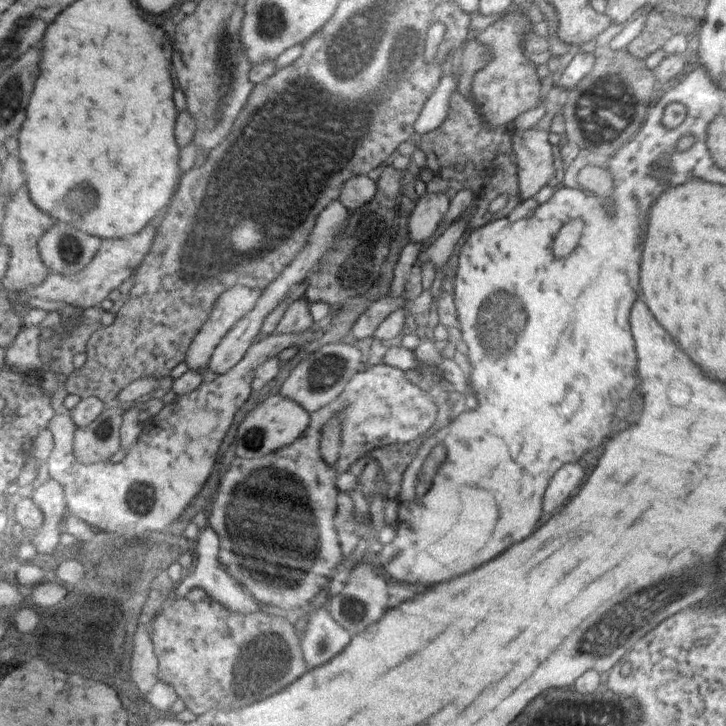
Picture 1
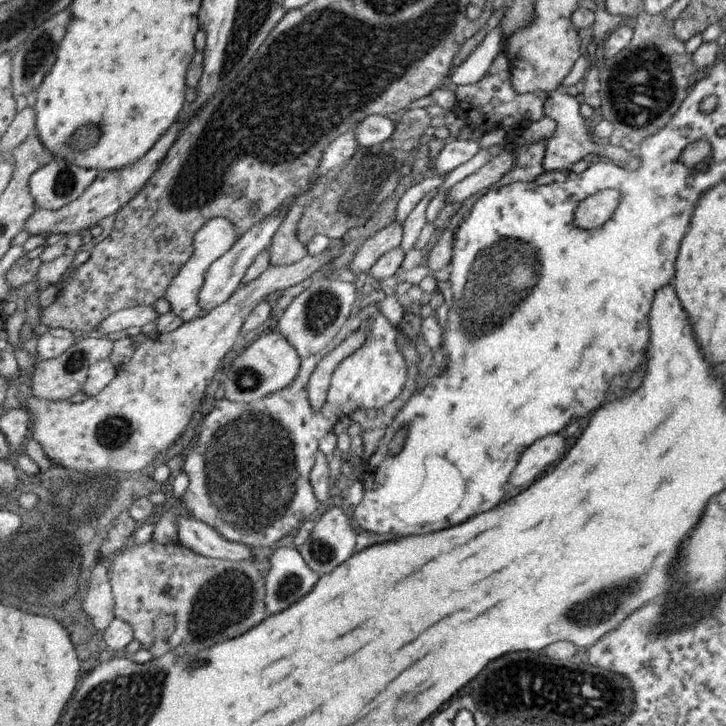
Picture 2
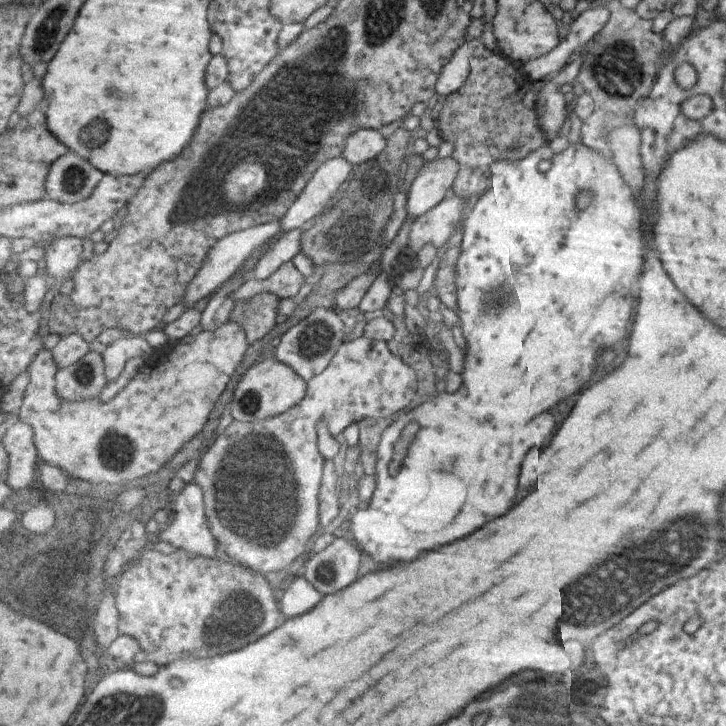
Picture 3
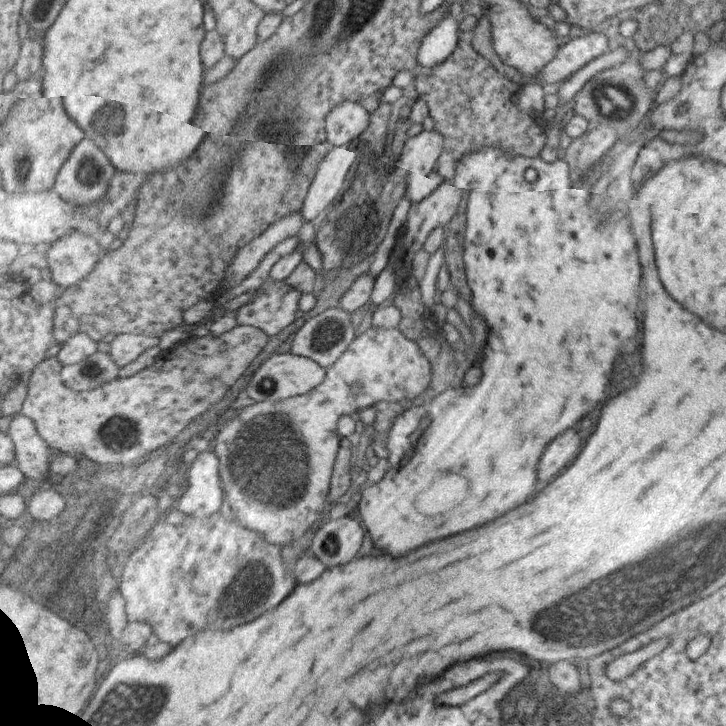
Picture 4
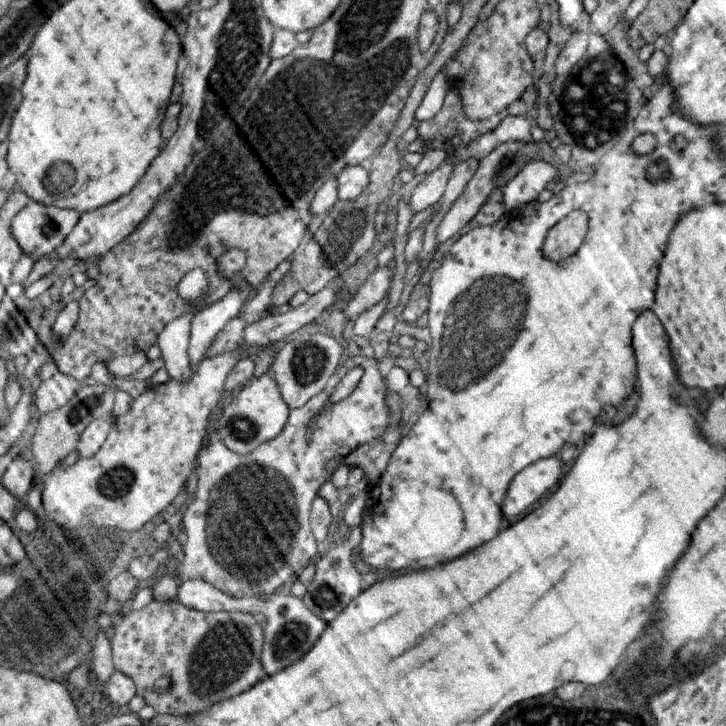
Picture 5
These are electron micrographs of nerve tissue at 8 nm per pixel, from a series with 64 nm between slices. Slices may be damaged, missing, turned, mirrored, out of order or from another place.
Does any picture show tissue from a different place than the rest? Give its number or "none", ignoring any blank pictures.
none

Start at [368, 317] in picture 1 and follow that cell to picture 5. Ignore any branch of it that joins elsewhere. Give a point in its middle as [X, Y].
[379, 286]

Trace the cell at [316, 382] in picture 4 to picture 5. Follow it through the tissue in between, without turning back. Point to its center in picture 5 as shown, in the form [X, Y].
[260, 415]

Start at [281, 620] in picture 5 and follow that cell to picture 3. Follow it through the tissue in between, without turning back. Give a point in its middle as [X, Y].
[300, 598]

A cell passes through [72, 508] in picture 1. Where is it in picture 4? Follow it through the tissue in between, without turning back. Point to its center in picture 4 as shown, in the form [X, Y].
[136, 414]

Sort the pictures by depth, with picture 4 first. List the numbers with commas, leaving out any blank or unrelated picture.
4, 3, 1, 2, 5

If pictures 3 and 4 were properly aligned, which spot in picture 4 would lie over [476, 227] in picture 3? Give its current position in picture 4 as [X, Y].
[479, 204]

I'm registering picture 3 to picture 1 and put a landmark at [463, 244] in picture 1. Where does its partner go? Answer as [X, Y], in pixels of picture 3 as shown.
[470, 214]

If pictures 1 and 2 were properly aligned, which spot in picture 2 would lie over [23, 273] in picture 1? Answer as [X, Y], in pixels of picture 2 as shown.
[12, 202]

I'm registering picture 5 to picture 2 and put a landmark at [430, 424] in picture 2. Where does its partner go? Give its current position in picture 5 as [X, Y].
[425, 457]

